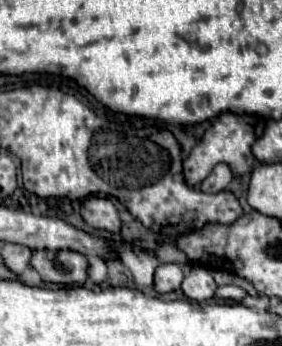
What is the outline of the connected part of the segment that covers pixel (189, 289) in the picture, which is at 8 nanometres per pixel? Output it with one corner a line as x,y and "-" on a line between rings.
192,269
190,275
182,281
182,291
194,301
206,301
214,297
216,283
206,269

